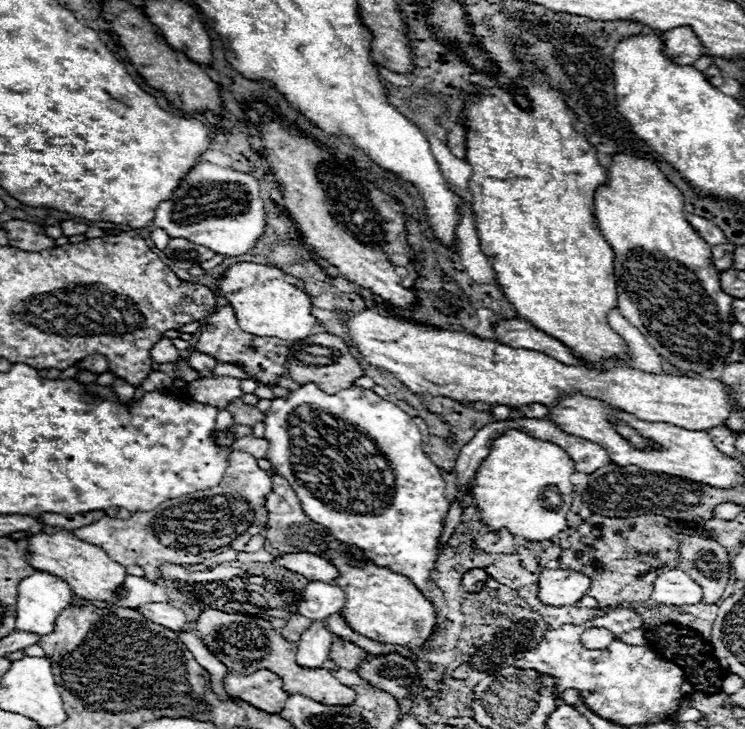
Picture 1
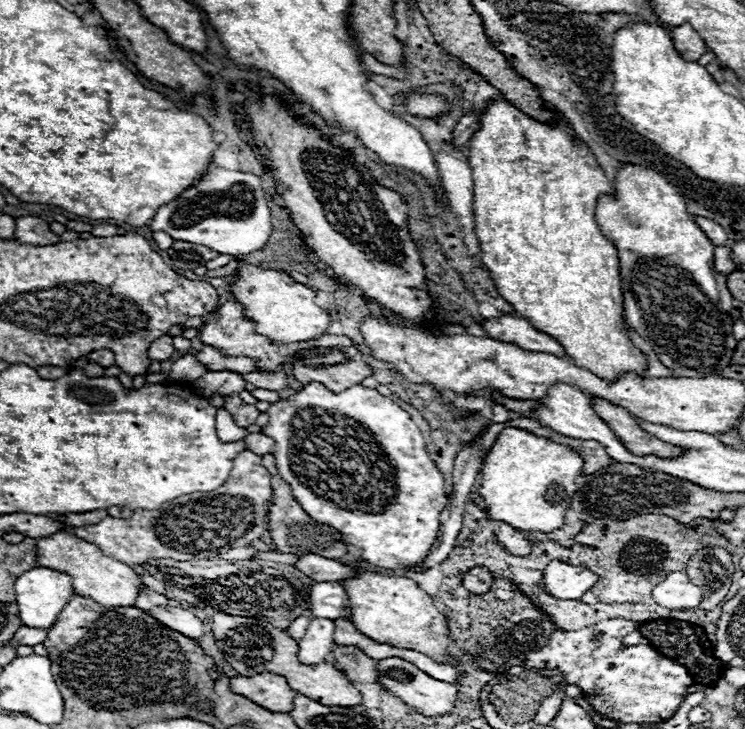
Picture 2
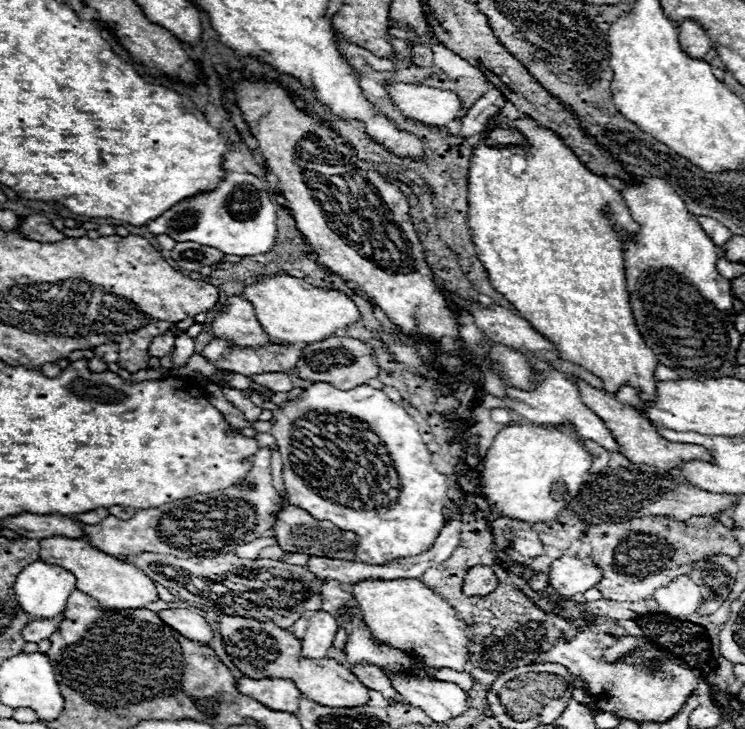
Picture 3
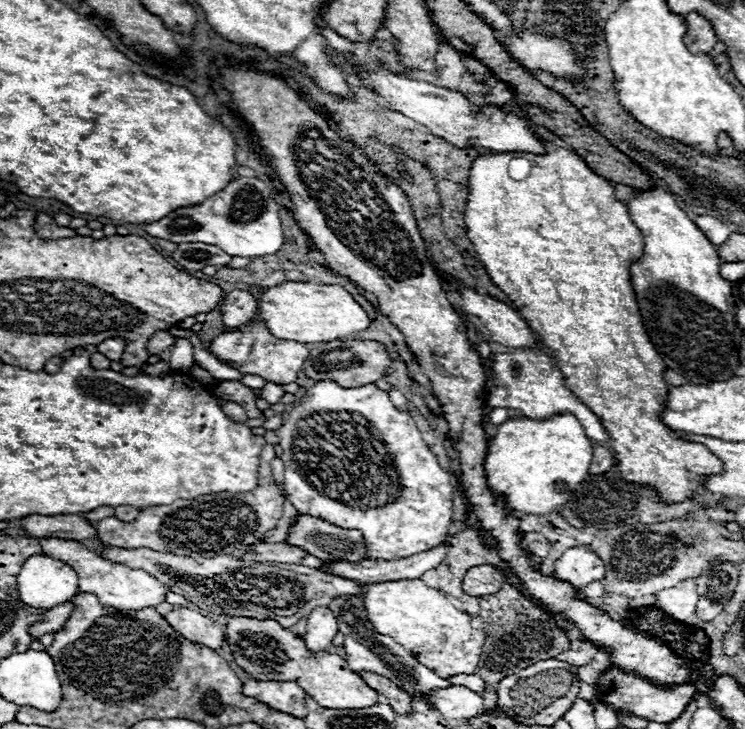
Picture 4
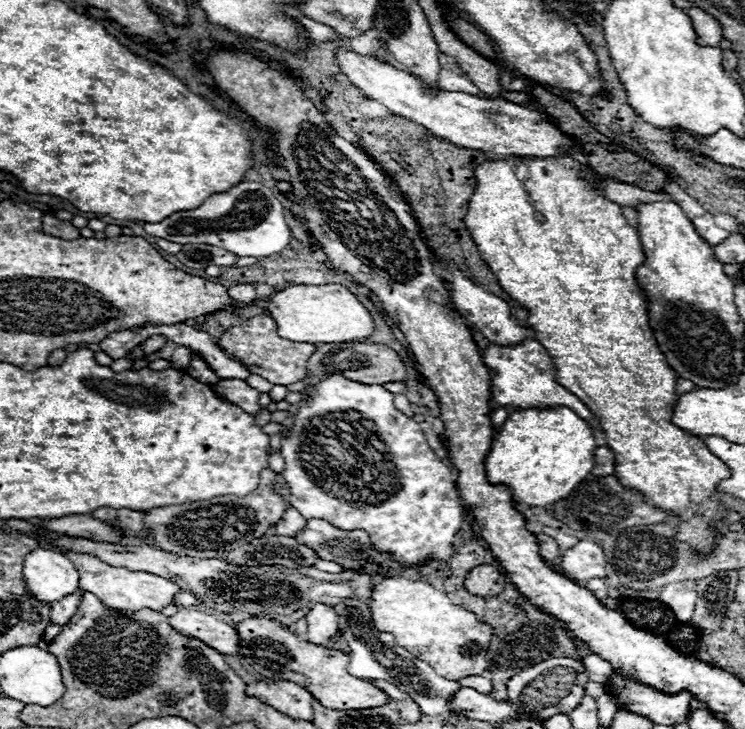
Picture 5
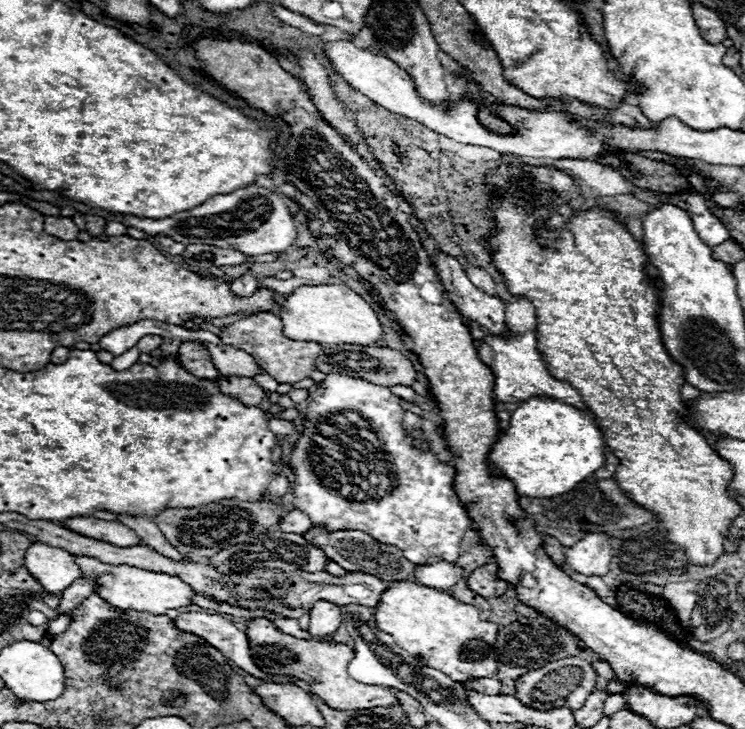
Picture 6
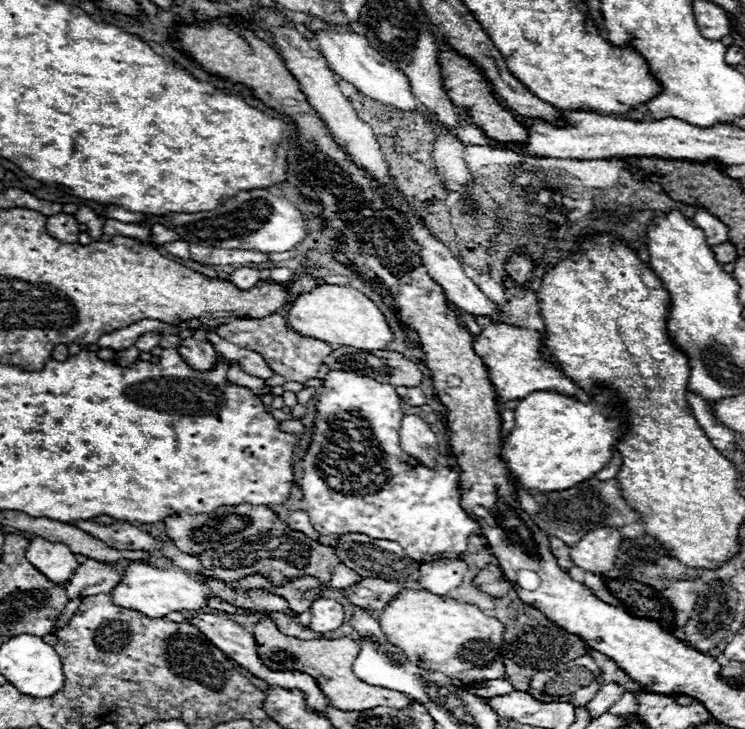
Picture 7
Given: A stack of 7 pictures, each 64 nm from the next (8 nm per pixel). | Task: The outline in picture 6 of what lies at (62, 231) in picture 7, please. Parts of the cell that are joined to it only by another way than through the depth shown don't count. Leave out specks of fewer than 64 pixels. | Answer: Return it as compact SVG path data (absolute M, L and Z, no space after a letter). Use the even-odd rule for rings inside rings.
M46 216L44 230L60 240L76 240L80 232L70 218L62 218L62 216Z

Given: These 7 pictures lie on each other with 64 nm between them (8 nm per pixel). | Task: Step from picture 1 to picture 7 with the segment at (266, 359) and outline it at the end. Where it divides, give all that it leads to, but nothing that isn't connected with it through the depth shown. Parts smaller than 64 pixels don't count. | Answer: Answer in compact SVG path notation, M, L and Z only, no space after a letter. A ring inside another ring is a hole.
M238 268L238 270L234 270L234 272L230 274L228 280L230 280L234 286L238 286L240 290L250 290L250 288L254 288L254 286L260 282L258 270L252 270L252 268Z

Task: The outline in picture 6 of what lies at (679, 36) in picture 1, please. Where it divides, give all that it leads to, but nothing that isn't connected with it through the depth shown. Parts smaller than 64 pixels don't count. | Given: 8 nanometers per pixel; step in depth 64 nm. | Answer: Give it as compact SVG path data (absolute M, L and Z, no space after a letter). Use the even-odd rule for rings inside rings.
M698 2L692 4L694 10L694 20L698 22L698 30L702 30L702 38L708 42L722 42L726 38L726 26L718 14Z

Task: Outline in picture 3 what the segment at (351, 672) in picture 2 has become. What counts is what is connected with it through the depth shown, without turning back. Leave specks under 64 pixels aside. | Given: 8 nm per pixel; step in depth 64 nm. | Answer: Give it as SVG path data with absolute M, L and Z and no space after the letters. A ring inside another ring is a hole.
M362 662L358 666L350 666L350 672L356 674L356 678L374 690L380 690L384 694L386 700L402 700L400 694L396 694L396 690L390 686L390 680L382 674L382 670L378 670L378 666L370 666L368 662Z

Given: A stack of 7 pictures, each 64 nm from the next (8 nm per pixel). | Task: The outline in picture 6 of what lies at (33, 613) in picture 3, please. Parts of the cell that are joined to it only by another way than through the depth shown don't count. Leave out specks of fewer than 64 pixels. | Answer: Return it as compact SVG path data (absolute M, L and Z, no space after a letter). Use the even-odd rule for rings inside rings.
M34 542L26 552L26 566L48 594L62 594L80 578L74 556L66 550Z

